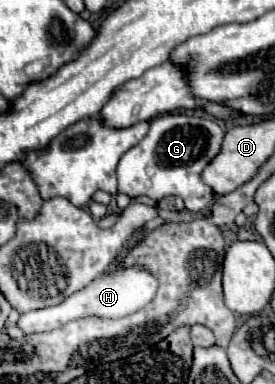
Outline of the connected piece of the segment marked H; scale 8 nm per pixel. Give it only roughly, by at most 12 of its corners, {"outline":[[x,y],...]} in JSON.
{"outline":[[144,266],[104,272],[64,302],[22,314],[30,332],[124,318],[152,302]]}

